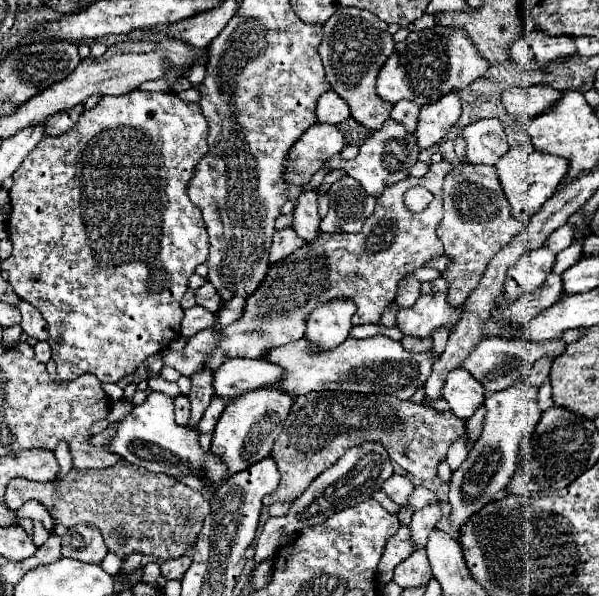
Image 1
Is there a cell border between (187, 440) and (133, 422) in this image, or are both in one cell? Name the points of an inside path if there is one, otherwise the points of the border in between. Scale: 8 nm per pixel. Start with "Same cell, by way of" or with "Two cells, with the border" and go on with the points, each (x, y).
Same cell, by way of (137, 426)

